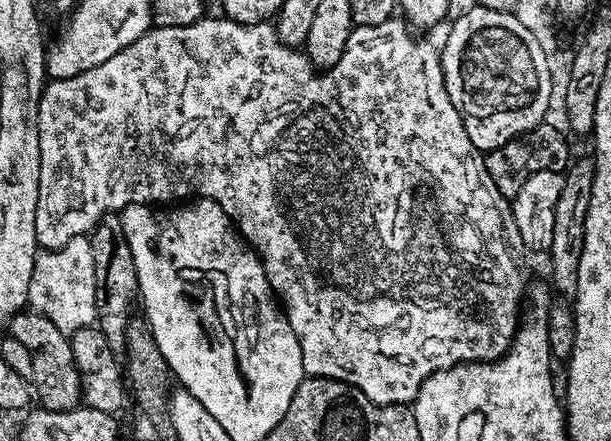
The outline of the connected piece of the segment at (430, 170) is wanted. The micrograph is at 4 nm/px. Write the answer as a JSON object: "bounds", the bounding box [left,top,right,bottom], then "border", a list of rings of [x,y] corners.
{"bounds":[35,18,529,405],"border":[[[204,18],[196,24],[189,26],[173,26],[172,28],[152,27],[137,42],[122,48],[109,62],[101,62],[101,66],[93,66],[93,70],[85,70],[73,78],[64,80],[51,80],[43,89],[43,97],[39,103],[39,141],[41,142],[41,166],[39,167],[39,197],[37,198],[37,218],[35,219],[35,243],[40,249],[50,250],[65,246],[75,236],[87,236],[94,232],[103,217],[108,214],[118,214],[131,204],[149,204],[156,202],[175,202],[182,192],[192,192],[192,197],[206,198],[217,202],[221,210],[237,225],[237,231],[250,247],[259,255],[259,261],[271,283],[271,290],[281,301],[285,309],[285,315],[289,326],[293,326],[293,334],[297,334],[297,342],[301,346],[301,358],[303,370],[307,376],[324,376],[330,380],[340,380],[353,385],[365,398],[369,398],[374,404],[406,404],[410,405],[419,393],[419,388],[433,373],[440,372],[443,368],[451,368],[455,364],[478,364],[498,360],[507,353],[511,339],[515,337],[515,329],[521,323],[519,307],[525,304],[525,293],[529,288],[529,280],[523,277],[524,246],[521,242],[521,234],[517,234],[515,219],[511,213],[512,201],[506,196],[500,196],[497,186],[493,186],[493,178],[489,178],[487,161],[484,153],[469,140],[465,126],[462,124],[461,114],[450,101],[446,86],[443,84],[442,62],[440,49],[433,46],[427,40],[418,40],[416,33],[409,27],[408,21],[403,18],[392,18],[381,22],[378,26],[355,26],[352,27],[345,50],[341,58],[331,68],[323,71],[313,70],[311,60],[306,51],[299,48],[290,48],[283,43],[281,37],[275,32],[274,23],[264,22],[261,24],[239,24],[236,20],[218,18],[210,20]]]}

